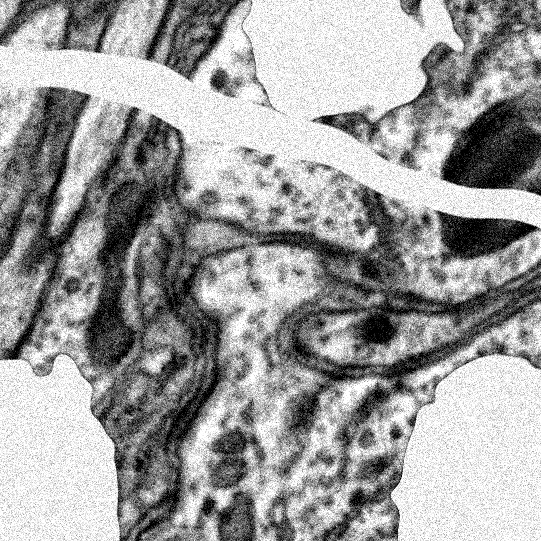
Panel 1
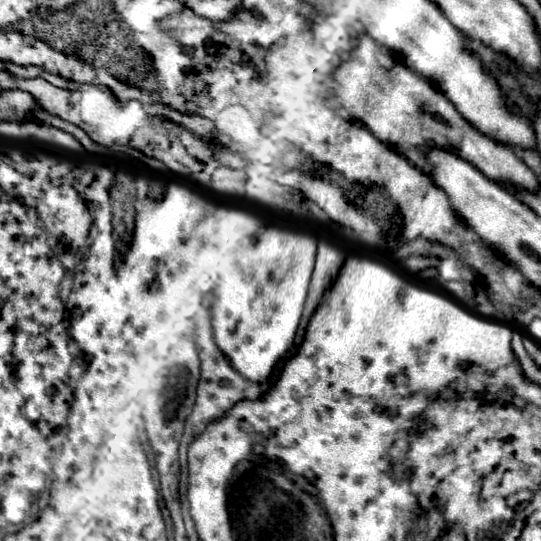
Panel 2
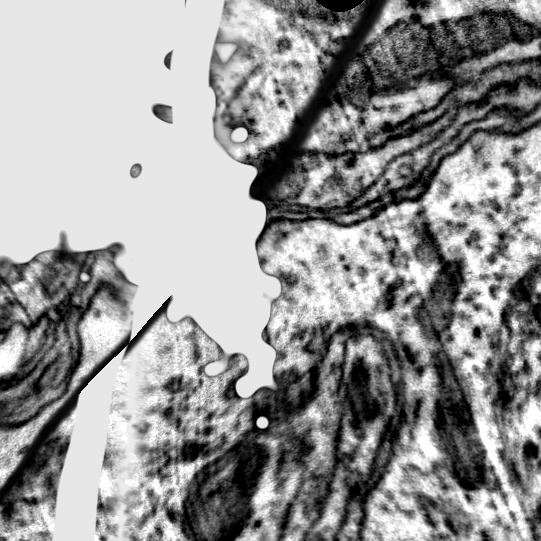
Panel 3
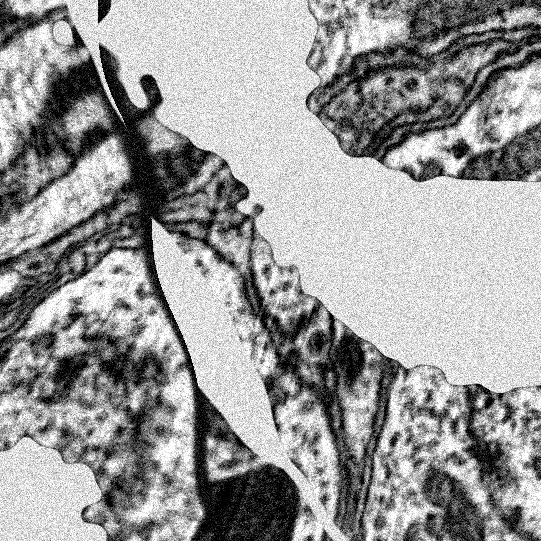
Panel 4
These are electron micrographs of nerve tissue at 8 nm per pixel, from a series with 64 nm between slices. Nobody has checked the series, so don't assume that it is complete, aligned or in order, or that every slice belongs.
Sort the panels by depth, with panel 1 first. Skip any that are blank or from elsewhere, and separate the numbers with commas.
1, 4, 2, 3

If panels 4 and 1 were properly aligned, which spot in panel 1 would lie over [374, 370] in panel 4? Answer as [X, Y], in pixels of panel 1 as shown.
[400, 355]

